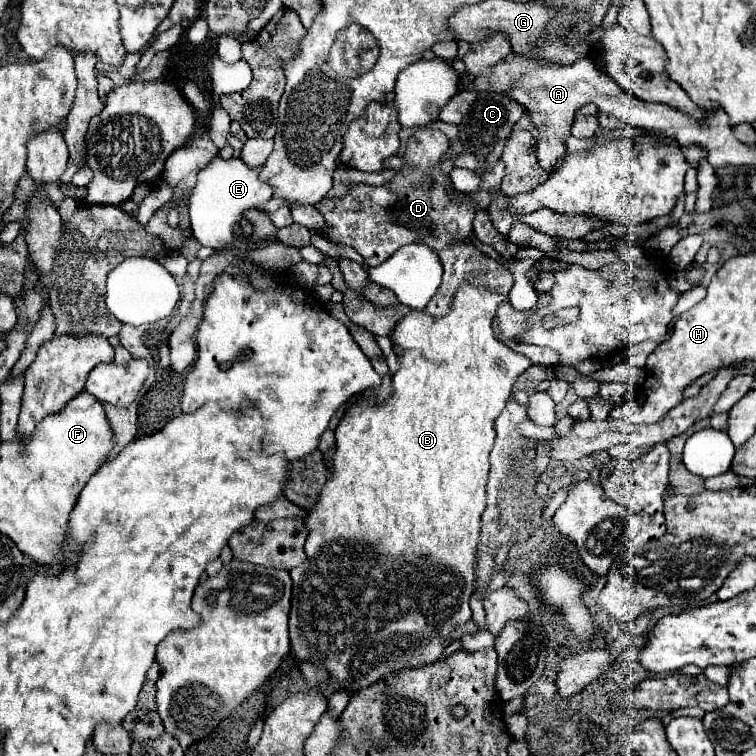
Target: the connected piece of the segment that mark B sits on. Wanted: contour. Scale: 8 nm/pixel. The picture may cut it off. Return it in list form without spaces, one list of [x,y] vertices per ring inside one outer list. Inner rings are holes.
[[[467,282],[457,290],[447,316],[433,318],[417,310],[405,316],[397,324],[391,336],[393,344],[405,350],[403,354],[399,354],[401,366],[393,374],[393,396],[385,404],[361,402],[357,406],[351,406],[335,430],[337,444],[335,444],[335,456],[333,456],[333,476],[323,486],[319,494],[319,502],[315,504],[315,508],[305,520],[305,526],[309,530],[309,536],[305,540],[307,560],[289,572],[293,578],[289,640],[291,640],[291,652],[299,664],[305,664],[305,662],[311,662],[315,666],[323,664],[323,668],[339,682],[341,690],[347,690],[349,694],[357,694],[361,688],[367,688],[393,672],[399,672],[405,668],[427,666],[439,660],[443,650],[451,644],[451,632],[457,626],[471,620],[469,598],[475,584],[475,548],[479,544],[481,514],[485,510],[489,452],[495,442],[493,422],[497,414],[503,410],[503,406],[507,404],[515,378],[533,364],[529,358],[511,350],[509,346],[505,346],[493,336],[491,324],[495,318],[495,310],[505,300],[507,296],[499,296],[495,292],[489,292],[487,288],[473,286],[471,282]]]

